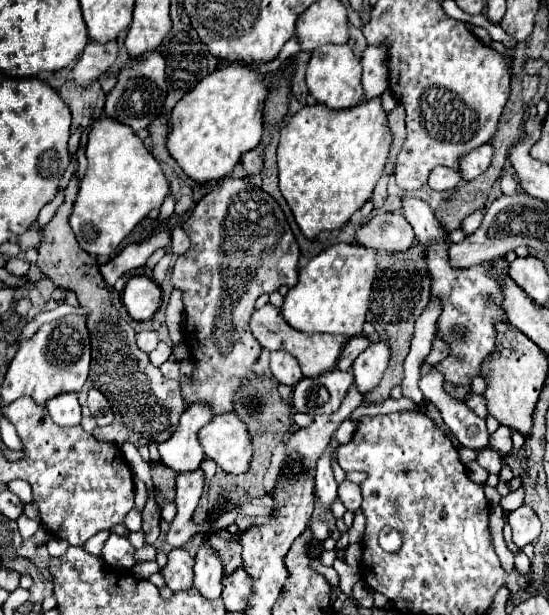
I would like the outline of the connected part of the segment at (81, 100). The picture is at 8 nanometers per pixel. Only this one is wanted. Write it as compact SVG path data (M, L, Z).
M65 82L63 88L59 90L59 96L63 102L69 106L73 114L73 126L71 126L71 138L69 138L69 156L75 158L77 146L81 132L91 124L93 118L99 118L103 114L103 104L105 104L105 94L95 82L89 86L89 90L81 90L79 86L73 86L73 82Z

